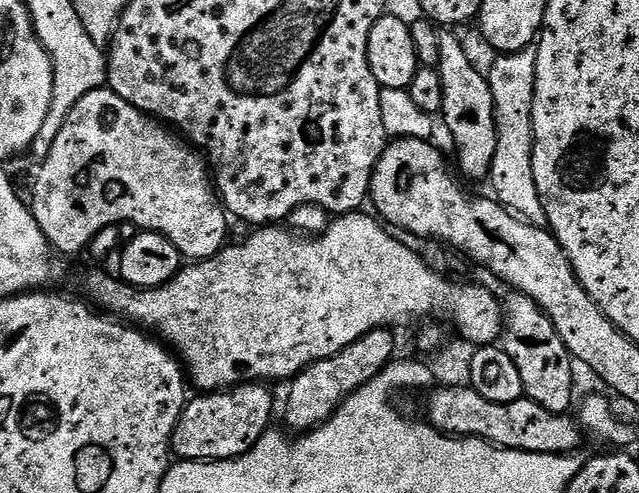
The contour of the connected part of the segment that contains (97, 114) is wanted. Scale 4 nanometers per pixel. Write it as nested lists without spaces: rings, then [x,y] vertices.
[[[110,87],[89,91],[69,111],[49,155],[42,158],[40,165],[43,166],[35,177],[29,208],[51,248],[60,254],[83,253],[103,228],[126,221],[135,224],[139,231],[165,235],[187,259],[209,258],[224,248],[228,240],[229,214],[223,208],[206,160],[170,128],[125,103]]]

